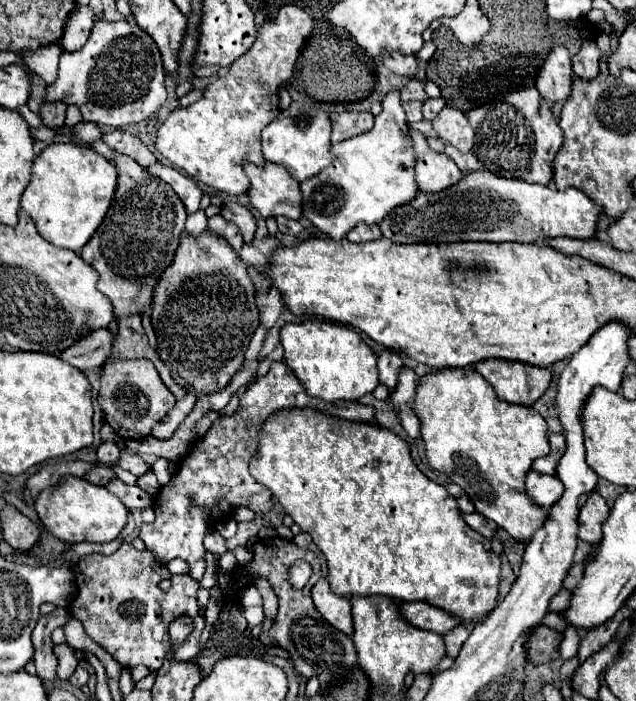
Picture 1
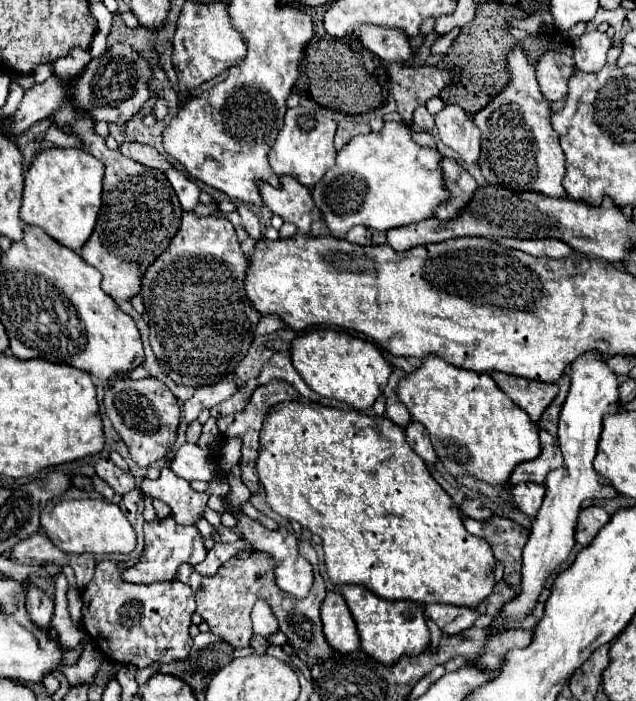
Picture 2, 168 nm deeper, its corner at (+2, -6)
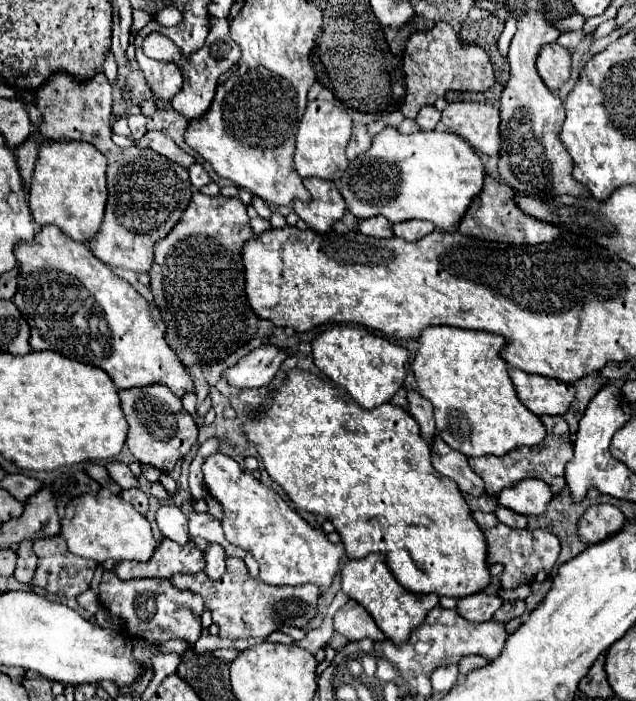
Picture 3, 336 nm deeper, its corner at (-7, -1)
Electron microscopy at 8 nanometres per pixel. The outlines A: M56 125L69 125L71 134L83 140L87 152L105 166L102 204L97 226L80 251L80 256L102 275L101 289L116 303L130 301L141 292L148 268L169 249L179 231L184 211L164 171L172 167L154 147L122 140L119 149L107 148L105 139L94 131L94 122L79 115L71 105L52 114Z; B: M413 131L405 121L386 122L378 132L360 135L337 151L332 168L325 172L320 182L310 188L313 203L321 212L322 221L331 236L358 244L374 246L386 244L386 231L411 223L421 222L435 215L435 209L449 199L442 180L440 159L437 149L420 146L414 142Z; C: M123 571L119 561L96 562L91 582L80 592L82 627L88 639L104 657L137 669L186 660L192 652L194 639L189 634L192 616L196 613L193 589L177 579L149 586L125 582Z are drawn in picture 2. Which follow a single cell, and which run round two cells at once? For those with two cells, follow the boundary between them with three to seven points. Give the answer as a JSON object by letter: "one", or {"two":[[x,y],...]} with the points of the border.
{"A":{"two":[[118,151],[146,167],[159,169],[162,172]]},"B":{"two":[[385,231],[358,224],[354,225],[345,236]]},"C":"one"}

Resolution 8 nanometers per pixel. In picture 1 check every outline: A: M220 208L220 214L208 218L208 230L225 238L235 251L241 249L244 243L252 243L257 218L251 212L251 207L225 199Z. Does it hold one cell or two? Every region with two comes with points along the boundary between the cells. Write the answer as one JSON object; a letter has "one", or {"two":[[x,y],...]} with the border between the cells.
{"A":{"two":[[220,214],[238,228],[244,242]]}}

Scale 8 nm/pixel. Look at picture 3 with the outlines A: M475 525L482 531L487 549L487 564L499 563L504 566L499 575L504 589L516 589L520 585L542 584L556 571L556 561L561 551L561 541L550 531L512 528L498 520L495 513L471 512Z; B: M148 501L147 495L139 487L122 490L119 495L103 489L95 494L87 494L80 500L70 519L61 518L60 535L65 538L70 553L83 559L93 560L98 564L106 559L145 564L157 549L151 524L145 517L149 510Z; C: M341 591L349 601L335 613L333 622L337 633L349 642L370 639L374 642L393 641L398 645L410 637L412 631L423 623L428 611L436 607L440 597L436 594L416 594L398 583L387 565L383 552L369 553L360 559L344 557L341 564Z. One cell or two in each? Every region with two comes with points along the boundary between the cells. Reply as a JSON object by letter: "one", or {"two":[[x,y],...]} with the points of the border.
{"A":"one","B":{"two":[[117,496],[129,502],[144,516]]},"C":{"two":[[349,599],[352,598],[363,607],[387,639]]}}

